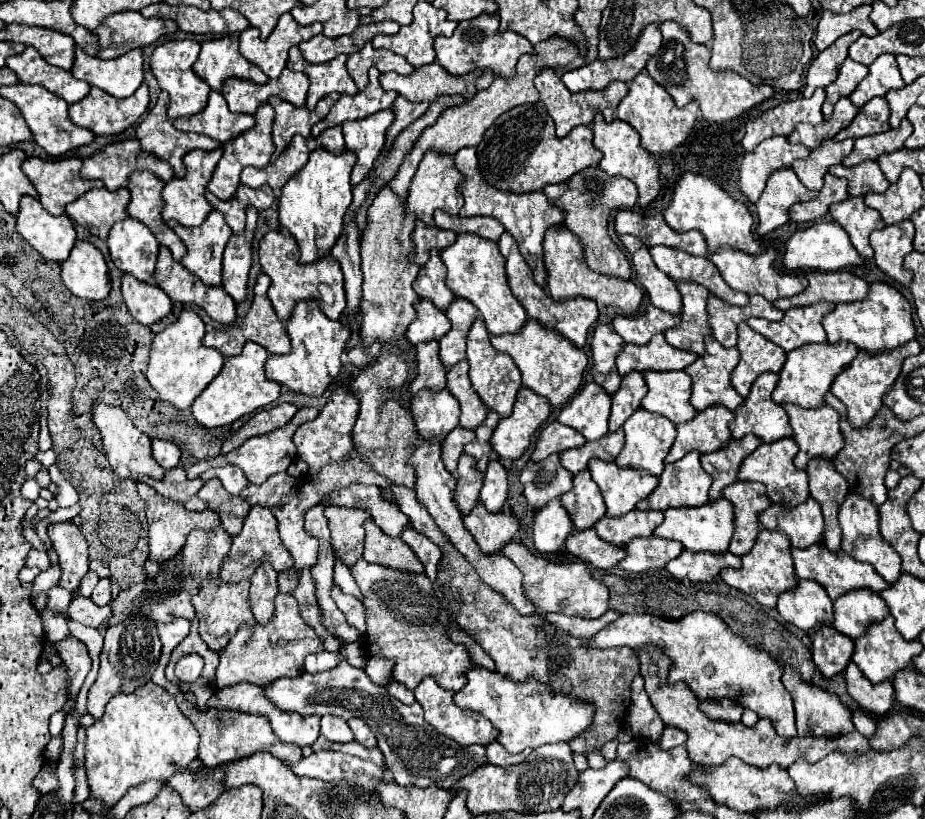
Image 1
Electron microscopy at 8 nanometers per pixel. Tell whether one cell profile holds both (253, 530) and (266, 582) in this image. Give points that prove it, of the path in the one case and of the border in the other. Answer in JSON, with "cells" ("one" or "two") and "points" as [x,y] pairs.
{"cells":"two","points":[[250,580],[259,568],[259,565],[264,562],[272,563],[275,571],[278,572]]}

